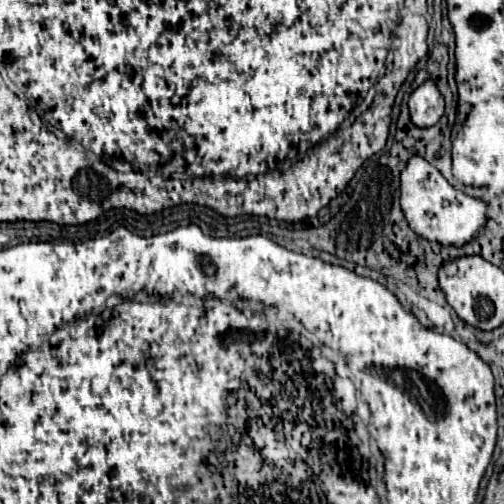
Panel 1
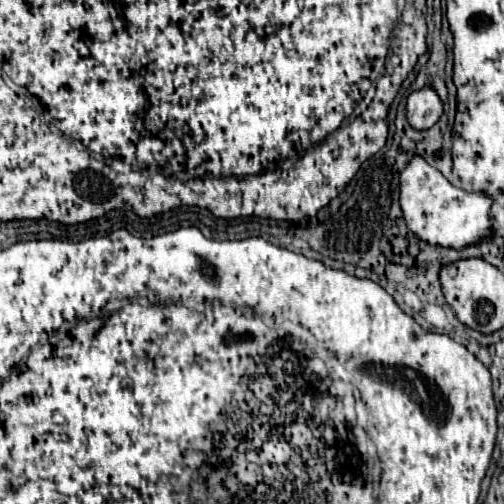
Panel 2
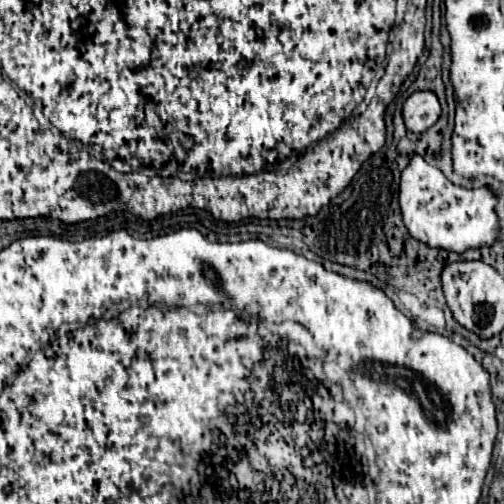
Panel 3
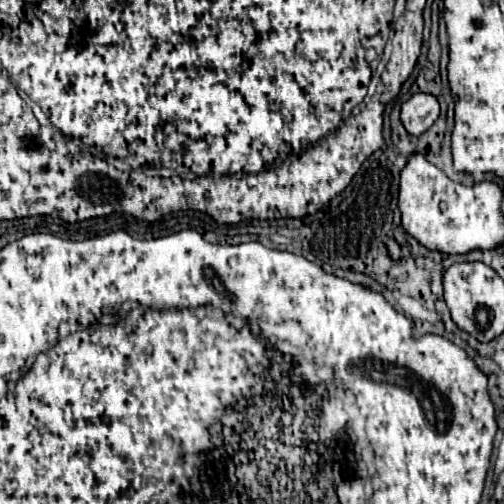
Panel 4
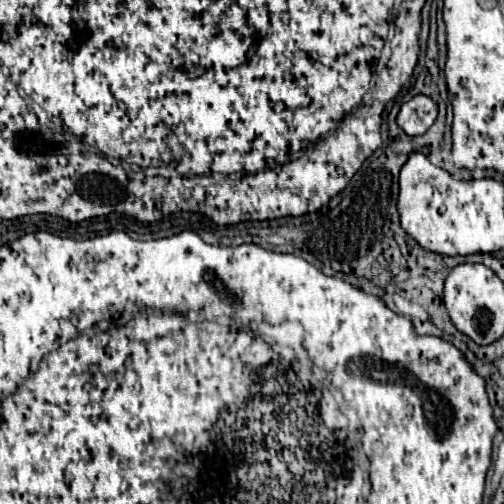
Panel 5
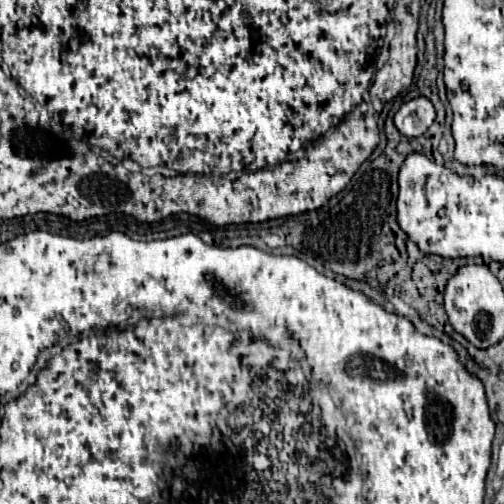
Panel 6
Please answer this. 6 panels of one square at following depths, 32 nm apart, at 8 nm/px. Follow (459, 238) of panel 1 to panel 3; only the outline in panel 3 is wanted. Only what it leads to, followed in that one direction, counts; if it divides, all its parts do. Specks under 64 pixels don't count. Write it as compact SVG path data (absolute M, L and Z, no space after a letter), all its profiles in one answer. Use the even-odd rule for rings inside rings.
M412 156L400 178L400 210L408 232L434 248L464 252L492 244L500 232L496 220L496 196L488 188L464 190L454 186L438 168L430 166L422 156Z

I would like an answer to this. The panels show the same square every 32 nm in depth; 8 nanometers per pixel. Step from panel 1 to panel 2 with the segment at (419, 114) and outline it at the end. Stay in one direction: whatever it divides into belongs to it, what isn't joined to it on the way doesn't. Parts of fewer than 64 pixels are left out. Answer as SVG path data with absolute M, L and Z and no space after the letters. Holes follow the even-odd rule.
M424 86L408 96L408 122L416 130L426 130L438 122L444 112L442 100L432 86Z

